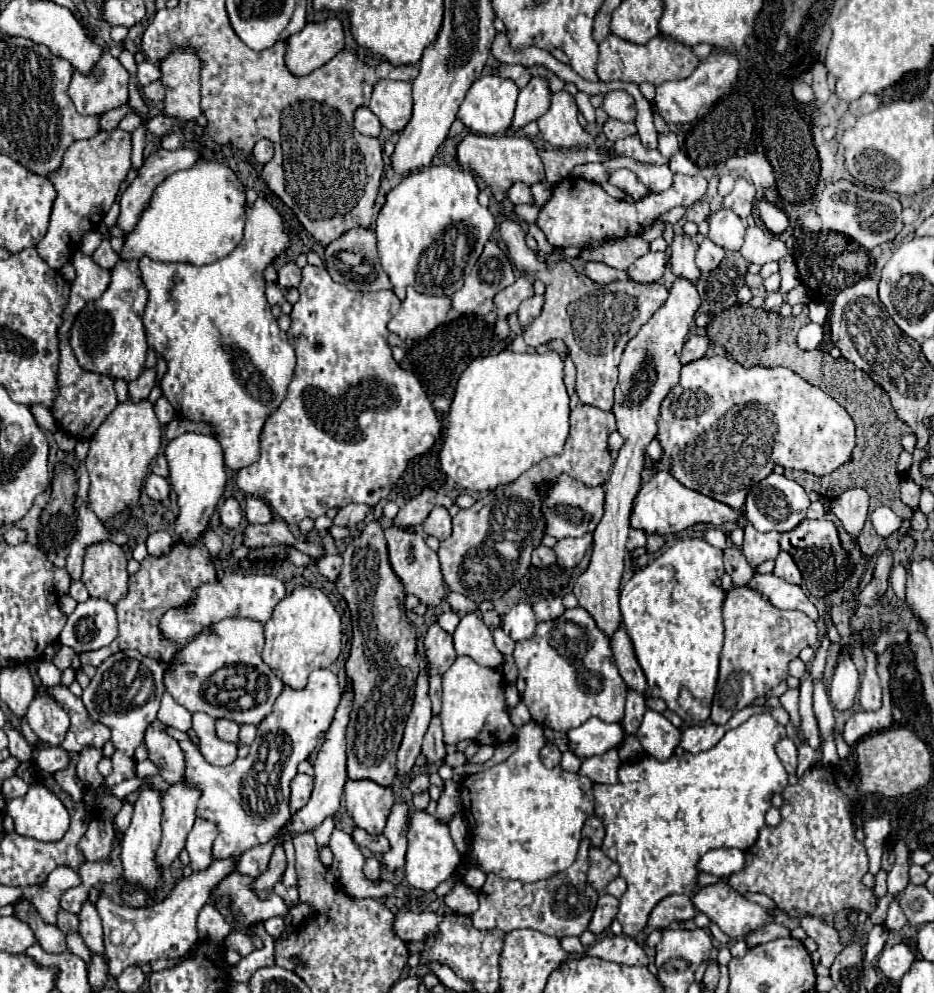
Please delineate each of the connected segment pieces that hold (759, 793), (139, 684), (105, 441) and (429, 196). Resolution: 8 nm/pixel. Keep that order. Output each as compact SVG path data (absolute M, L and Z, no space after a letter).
M763 712L763 714L755 714L751 716L747 722L743 722L741 726L737 728L731 728L725 732L725 736L709 750L705 752L699 752L699 754L691 754L691 752L683 752L681 756L673 754L667 762L659 762L655 760L653 756L645 756L641 762L637 764L623 764L621 770L619 770L619 782L613 784L613 786L603 786L603 784L595 784L593 792L595 792L595 816L599 816L603 820L603 826L605 826L605 838L603 838L603 844L601 844L601 850L619 864L619 870L621 870L621 876L627 880L627 892L621 896L619 900L619 912L617 912L617 920L621 922L623 926L623 932L627 936L637 936L643 928L645 928L645 922L651 914L651 910L655 908L657 902L661 902L665 896L671 896L671 894L685 894L685 896L691 896L695 894L697 890L697 874L699 870L695 870L695 862L699 862L699 858L711 850L711 848L739 848L739 850L747 850L755 844L755 838L759 834L759 830L765 826L765 812L771 808L771 798L775 792L783 792L783 788L787 786L787 772L781 764L781 760L777 758L775 754L775 744L783 738L785 732L785 726L781 726L769 712Z
M123 650L111 654L107 660L101 662L91 684L83 690L81 698L91 718L95 718L95 722L109 726L113 732L111 740L117 750L111 756L113 772L109 778L105 778L107 786L115 786L121 780L131 778L135 774L133 752L143 742L143 734L147 726L155 720L163 694L165 694L163 664L143 656L139 650Z
M127 398L125 402L117 404L117 408L99 426L85 458L85 466L91 478L87 502L99 520L109 520L115 514L121 514L127 506L139 506L143 478L159 448L161 424L155 416L153 404L147 398L141 402L131 402L131 398Z
M431 166L427 170L405 176L403 182L387 194L387 200L375 222L377 250L379 262L387 272L393 284L393 292L399 300L405 298L407 286L413 286L417 292L431 296L451 296L455 290L461 288L465 276L471 272L471 266L475 266L485 242L495 230L493 214L477 202L477 192L479 188L475 176L469 170Z

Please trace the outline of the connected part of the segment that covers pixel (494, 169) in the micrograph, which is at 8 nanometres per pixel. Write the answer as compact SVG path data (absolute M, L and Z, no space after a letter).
M469 132L459 144L457 144L457 154L455 160L463 168L471 168L493 192L501 214L505 216L503 210L503 194L511 188L511 182L527 182L529 186L535 182L541 182L545 178L543 172L543 162L537 154L537 146L525 138L525 136L515 136L515 134L503 134L503 136L483 136L483 134L473 134Z

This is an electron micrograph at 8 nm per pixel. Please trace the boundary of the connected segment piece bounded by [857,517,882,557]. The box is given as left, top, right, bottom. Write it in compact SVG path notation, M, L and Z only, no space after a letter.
M870 517L866 520L864 528L858 536L858 543L862 552L868 557L873 557L880 549L881 538L876 534L870 521Z

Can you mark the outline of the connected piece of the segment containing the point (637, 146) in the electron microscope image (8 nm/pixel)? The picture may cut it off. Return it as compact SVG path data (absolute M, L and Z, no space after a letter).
M637 134L617 140L611 148L611 154L633 158L641 164L668 164L669 159L665 158L657 149L650 149L642 145Z

